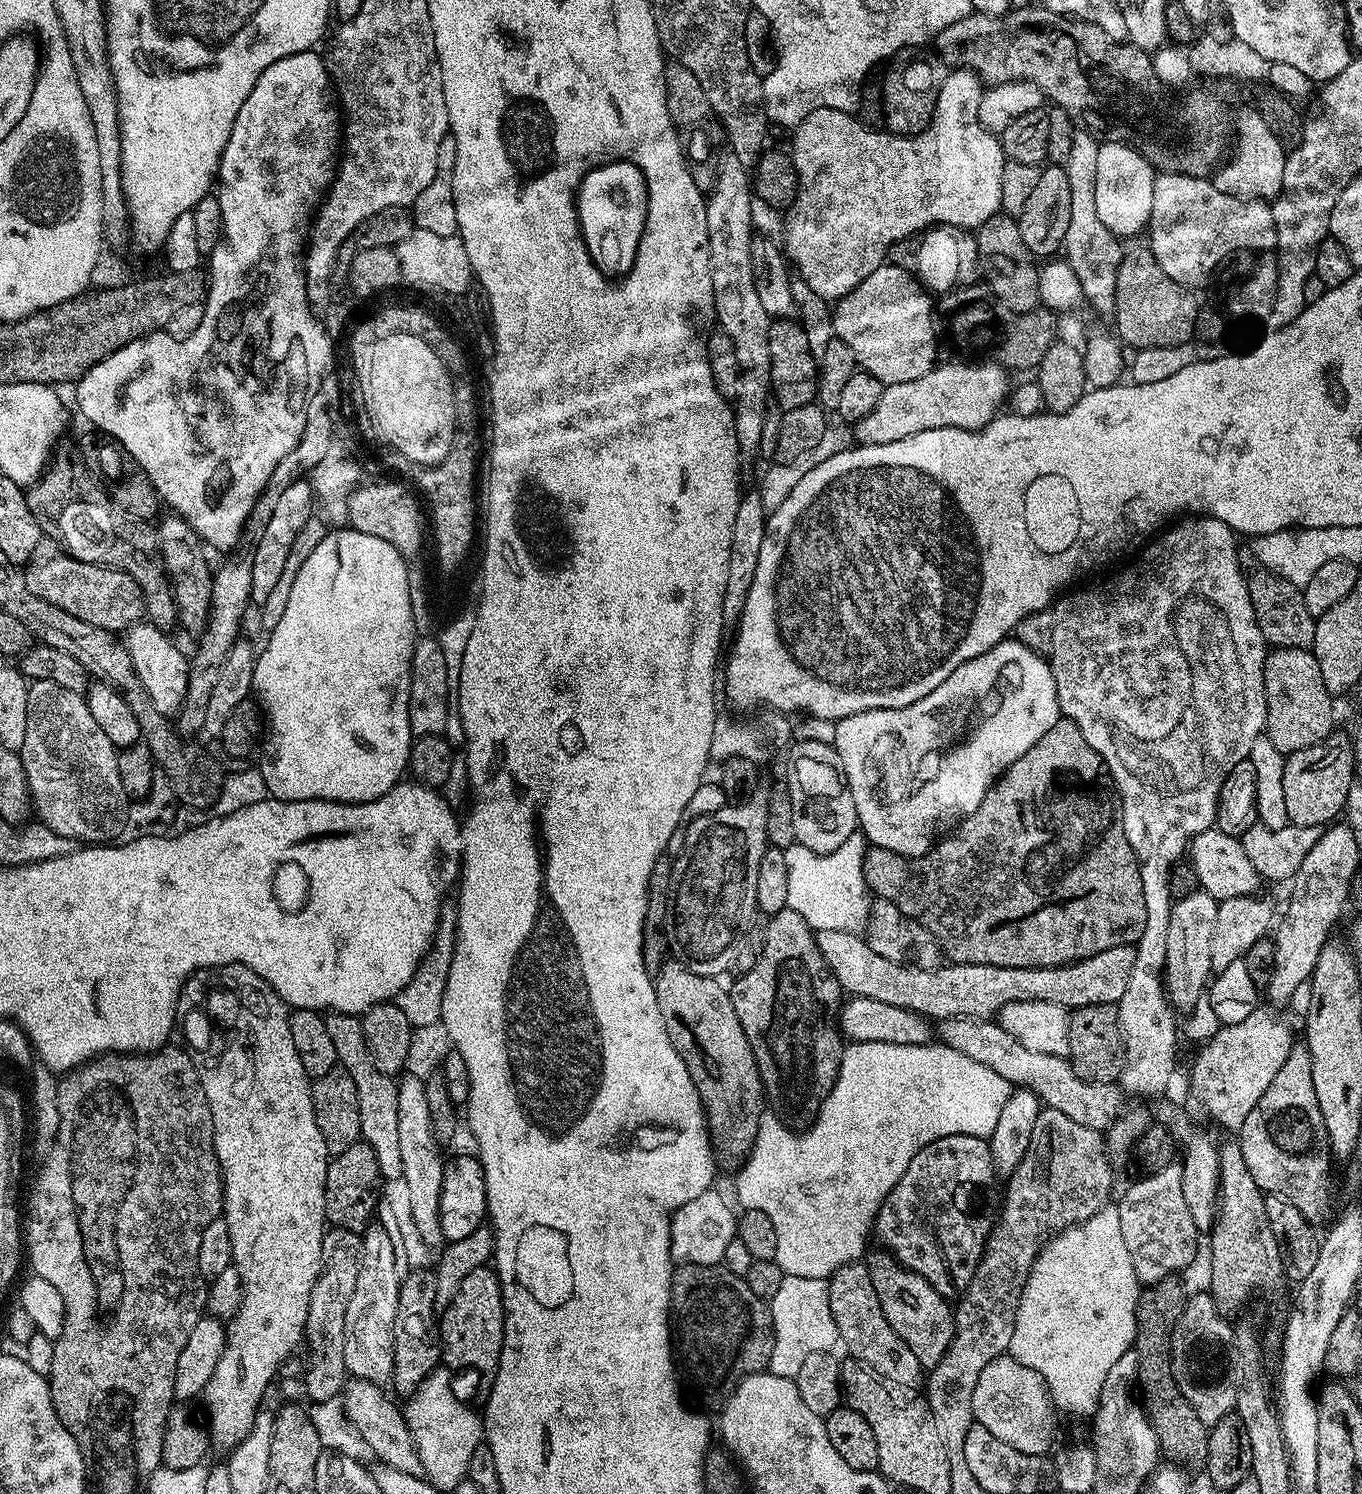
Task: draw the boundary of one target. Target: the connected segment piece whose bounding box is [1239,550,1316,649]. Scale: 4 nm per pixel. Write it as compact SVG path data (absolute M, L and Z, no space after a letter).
M1250 550L1239 553L1240 566L1247 573L1248 593L1250 602L1254 606L1254 614L1258 626L1262 630L1265 641L1272 648L1307 648L1311 649L1314 642L1314 630L1316 629L1316 617L1306 610L1306 602L1301 589L1295 588L1290 582L1286 582L1278 574L1274 574L1269 568L1257 566L1256 555Z

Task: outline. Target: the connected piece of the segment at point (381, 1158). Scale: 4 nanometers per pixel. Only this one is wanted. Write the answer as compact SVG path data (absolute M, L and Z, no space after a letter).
M329 1011L324 1016L326 1031L334 1042L334 1050L339 1067L354 1078L354 1090L358 1090L358 1114L360 1115L360 1134L363 1143L374 1150L374 1158L378 1158L378 1170L385 1181L399 1181L404 1175L402 1170L402 1153L398 1139L398 1084L393 1077L382 1074L378 1066L374 1066L374 1058L370 1058L370 1050L366 1046L366 1034L362 1030L360 1016L351 1016L345 1012Z

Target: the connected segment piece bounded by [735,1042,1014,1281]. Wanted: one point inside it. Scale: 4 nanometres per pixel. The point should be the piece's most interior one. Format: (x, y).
(820, 1188)

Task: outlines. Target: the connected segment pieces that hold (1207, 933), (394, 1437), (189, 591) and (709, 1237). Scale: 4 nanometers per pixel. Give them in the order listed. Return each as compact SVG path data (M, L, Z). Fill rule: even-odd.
M1197 890L1186 898L1175 901L1170 916L1170 935L1166 942L1164 980L1168 997L1177 1009L1191 1010L1198 996L1206 991L1210 977L1210 945L1214 935L1214 921L1218 915L1218 902L1209 892Z
M349 1379L342 1391L346 1414L358 1430L362 1432L374 1457L379 1463L386 1466L394 1466L394 1470L402 1470L402 1474L421 1475L420 1459L418 1450L414 1446L414 1438L404 1421L403 1411L386 1396L381 1385L372 1384L369 1380Z
M168 514L168 517L158 524L158 535L160 553L164 559L164 571L167 572L168 581L172 584L179 627L181 629L184 627L193 634L199 634L208 626L214 575L213 569L211 567L208 569L208 560L204 557L205 549L202 547L200 535L181 516L175 514Z
M709 1190L707 1192L703 1192L702 1194L698 1194L698 1198L690 1198L690 1202L686 1202L682 1207L677 1208L675 1212L671 1213L670 1216L670 1254L672 1255L673 1261L677 1265L681 1264L697 1264L698 1266L716 1266L723 1261L724 1255L726 1254L726 1246L730 1246L730 1242L732 1240L737 1239L736 1234L736 1221L738 1219L737 1213L734 1211L732 1213L733 1205L730 1203L728 1205L728 1200L723 1196L722 1193L716 1192L717 1190Z

